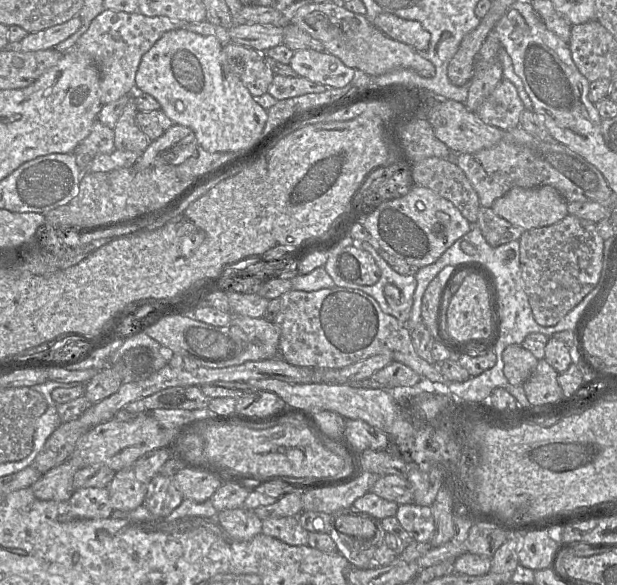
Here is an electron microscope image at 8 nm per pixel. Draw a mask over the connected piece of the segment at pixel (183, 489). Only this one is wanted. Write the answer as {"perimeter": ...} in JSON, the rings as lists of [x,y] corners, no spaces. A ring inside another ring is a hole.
{"perimeter":[[[189,467],[182,468],[173,478],[183,499],[187,498],[199,503],[210,499],[223,484],[213,474]]]}

